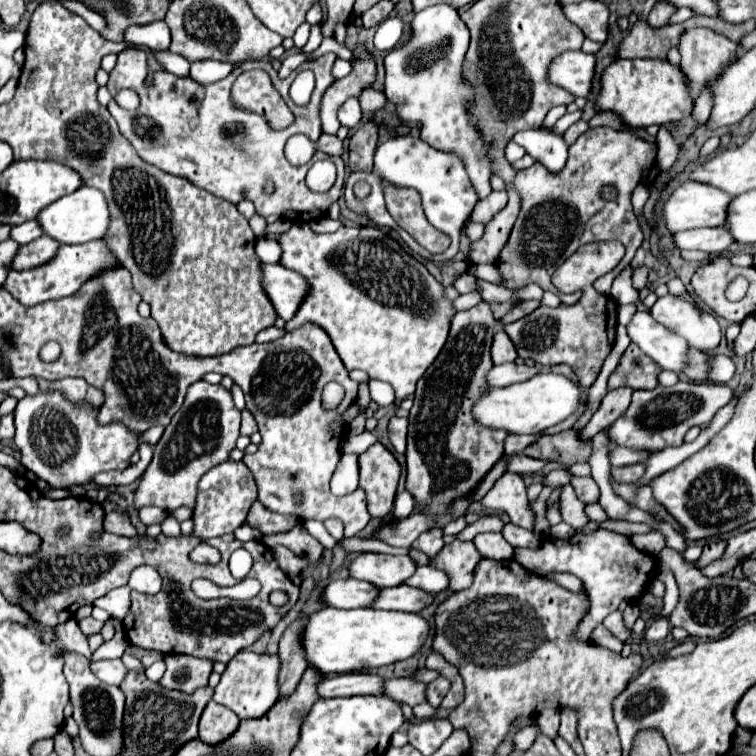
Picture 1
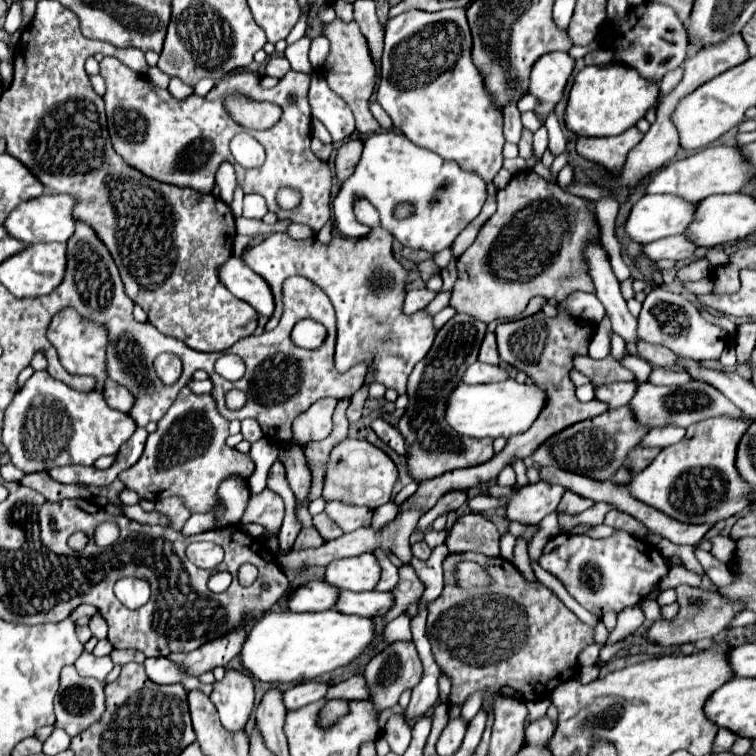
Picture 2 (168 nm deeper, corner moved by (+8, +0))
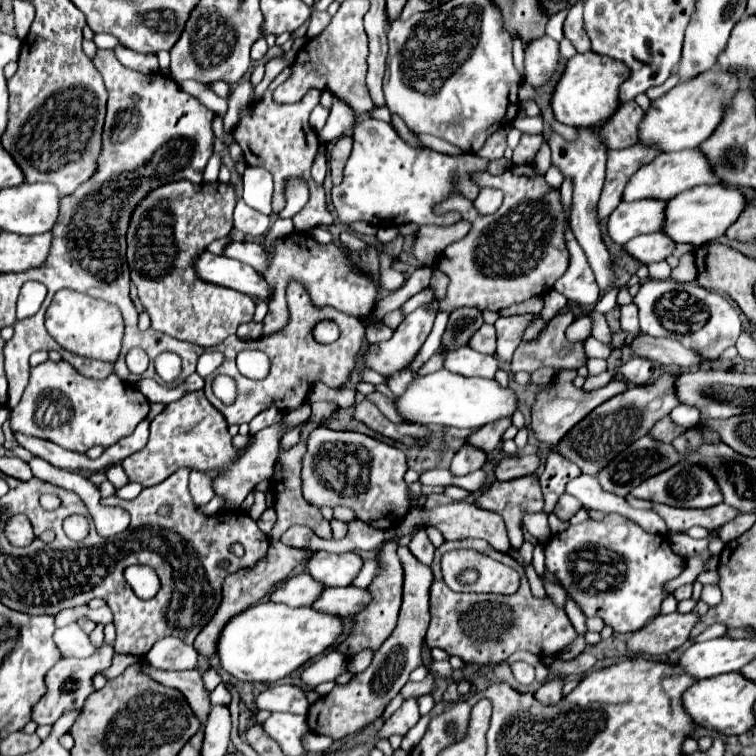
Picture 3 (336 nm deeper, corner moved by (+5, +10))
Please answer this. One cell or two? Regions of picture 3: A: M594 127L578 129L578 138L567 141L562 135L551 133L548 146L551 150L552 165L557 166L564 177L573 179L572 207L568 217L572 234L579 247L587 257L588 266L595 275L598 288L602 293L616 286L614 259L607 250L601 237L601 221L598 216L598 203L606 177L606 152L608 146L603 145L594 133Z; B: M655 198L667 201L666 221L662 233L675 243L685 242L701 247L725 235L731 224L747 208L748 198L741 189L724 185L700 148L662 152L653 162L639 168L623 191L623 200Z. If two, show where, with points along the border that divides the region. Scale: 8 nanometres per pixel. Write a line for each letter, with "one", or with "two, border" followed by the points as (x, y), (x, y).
A: one
B: two, border (721, 183), (695, 185), (677, 193), (667, 201)

